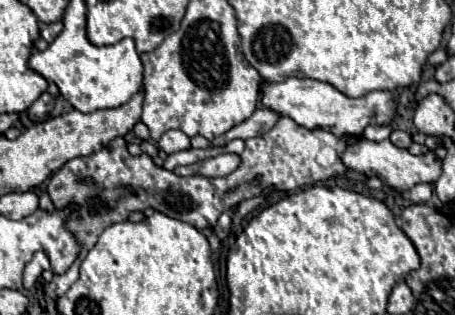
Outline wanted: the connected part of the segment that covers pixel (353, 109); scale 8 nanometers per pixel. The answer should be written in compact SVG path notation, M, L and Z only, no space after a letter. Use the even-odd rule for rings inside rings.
M289 77L281 83L261 83L261 103L263 107L279 113L281 117L293 119L305 129L325 129L335 135L355 135L359 137L367 125L387 125L395 115L395 101L389 91L371 91L363 97L347 97L331 83L321 83L315 79Z

